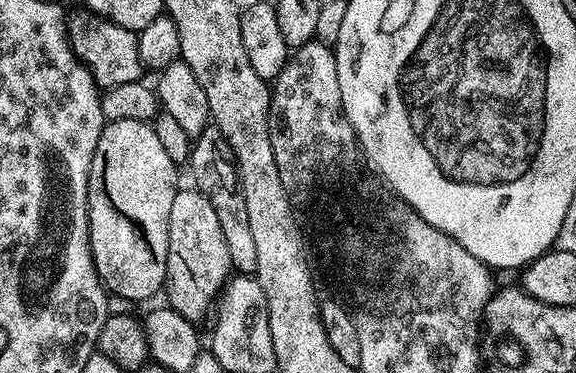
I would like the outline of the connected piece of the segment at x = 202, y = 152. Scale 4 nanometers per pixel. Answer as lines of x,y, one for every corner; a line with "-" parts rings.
209,127
194,139
190,170
195,188
210,199
210,207
218,214
218,223
222,226
222,236
226,239
226,251
230,251
230,263
233,270
240,275
255,274
258,254
254,248
254,238
250,231
250,218
246,215
246,199
240,186
240,167
234,159
234,151
230,151
230,143
214,127

